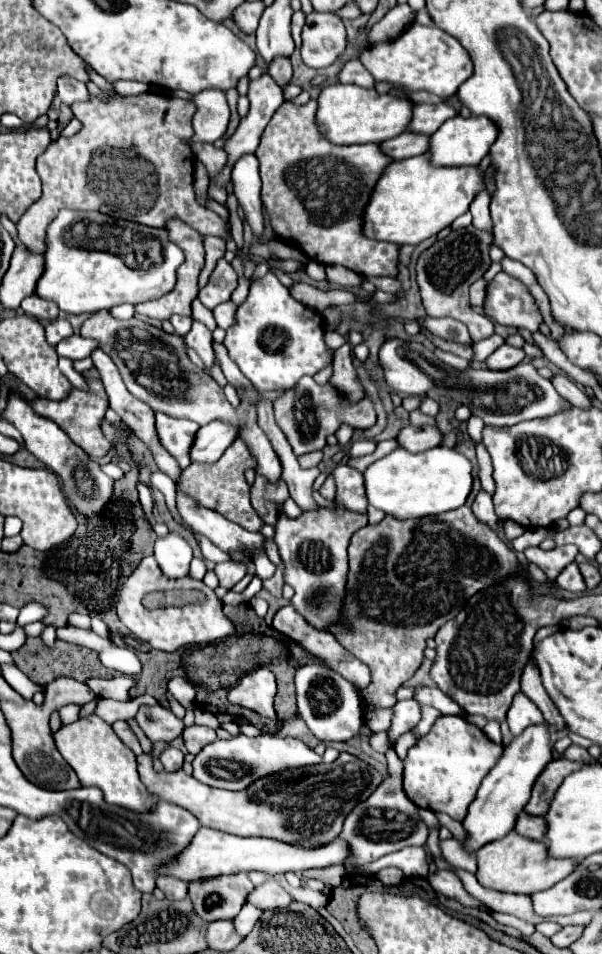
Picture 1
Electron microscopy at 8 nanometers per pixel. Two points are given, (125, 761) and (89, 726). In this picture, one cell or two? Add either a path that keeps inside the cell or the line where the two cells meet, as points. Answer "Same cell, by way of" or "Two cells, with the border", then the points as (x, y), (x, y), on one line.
Same cell, by way of (103, 745)

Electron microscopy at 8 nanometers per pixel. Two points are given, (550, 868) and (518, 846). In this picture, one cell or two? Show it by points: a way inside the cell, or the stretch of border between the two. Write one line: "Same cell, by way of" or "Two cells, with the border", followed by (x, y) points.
Same cell, by way of (529, 862)

